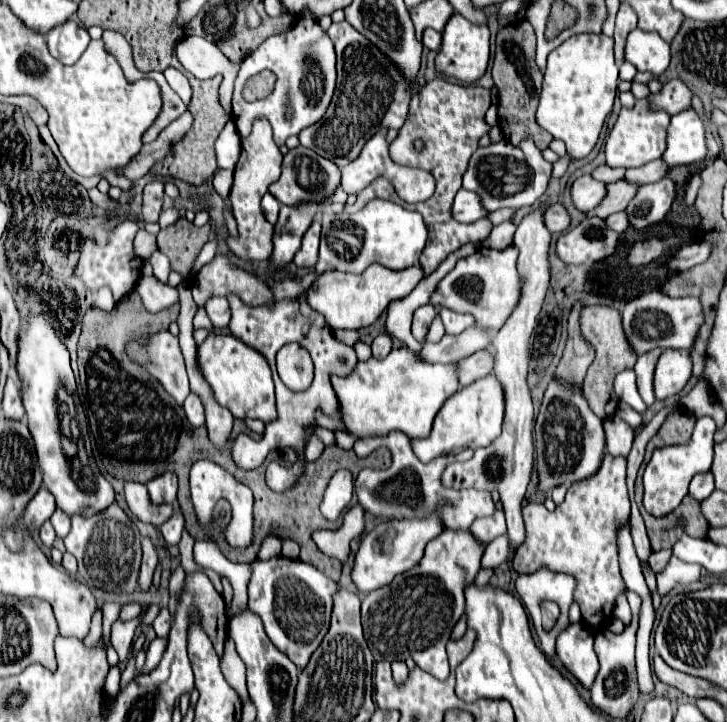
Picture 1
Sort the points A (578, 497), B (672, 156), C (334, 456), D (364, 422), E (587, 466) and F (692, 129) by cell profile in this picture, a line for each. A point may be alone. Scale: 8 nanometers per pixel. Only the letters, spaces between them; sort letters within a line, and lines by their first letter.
A
B F
C
D
E

